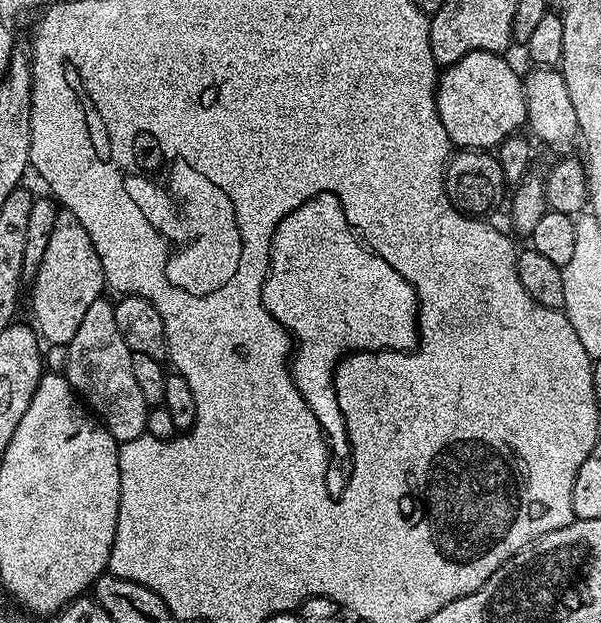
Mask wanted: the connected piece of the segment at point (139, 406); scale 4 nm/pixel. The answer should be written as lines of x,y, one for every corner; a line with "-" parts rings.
103,297
92,305
80,320
76,337
66,344
64,374
70,386
84,400
85,406
100,420
106,432
118,444
131,443
136,437
146,434
148,405
140,385
132,373
132,351
116,325
114,303

